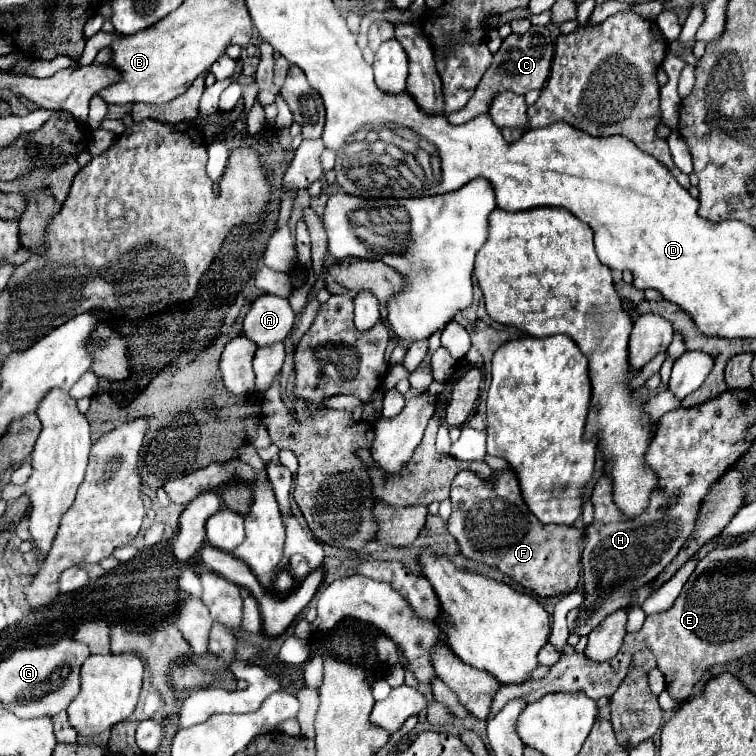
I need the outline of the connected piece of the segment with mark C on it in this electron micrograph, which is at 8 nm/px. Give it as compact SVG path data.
M531 26L527 34L521 36L507 36L501 44L501 48L493 54L493 62L487 68L487 72L483 74L481 84L475 88L475 94L471 96L471 100L453 114L445 114L449 124L463 124L465 120L473 120L479 114L487 114L493 96L499 94L499 90L509 90L515 94L527 94L529 90L541 90L543 84L549 78L549 70L551 70L551 60L553 60L553 40L551 34L545 26Z

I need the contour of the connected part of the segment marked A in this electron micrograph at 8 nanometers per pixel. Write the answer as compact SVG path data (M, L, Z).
M263 294L251 302L243 320L243 334L257 346L283 342L295 324L295 312L287 298Z

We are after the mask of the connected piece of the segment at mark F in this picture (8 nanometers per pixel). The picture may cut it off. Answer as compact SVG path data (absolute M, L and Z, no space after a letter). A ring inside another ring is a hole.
M459 472L451 486L451 502L453 502L453 514L447 522L449 532L455 536L459 550L477 562L483 562L487 566L495 566L507 576L515 578L521 586L529 588L541 598L547 596L561 596L569 594L577 588L581 580L581 552L583 544L587 542L585 530L579 530L575 526L543 526L527 508L519 480L513 472L495 472L495 484L489 486L485 478L473 474L473 472Z

